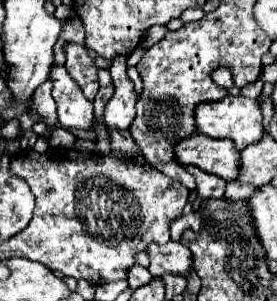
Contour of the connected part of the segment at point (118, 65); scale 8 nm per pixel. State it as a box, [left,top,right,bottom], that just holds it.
[104,54,138,130]

